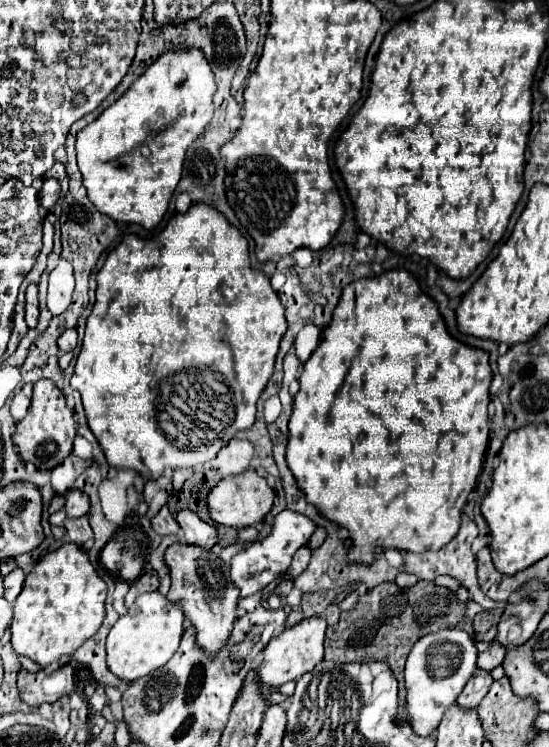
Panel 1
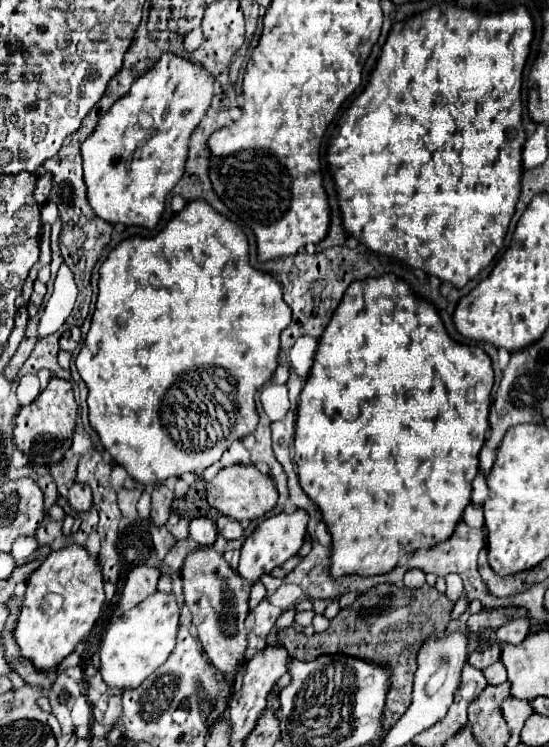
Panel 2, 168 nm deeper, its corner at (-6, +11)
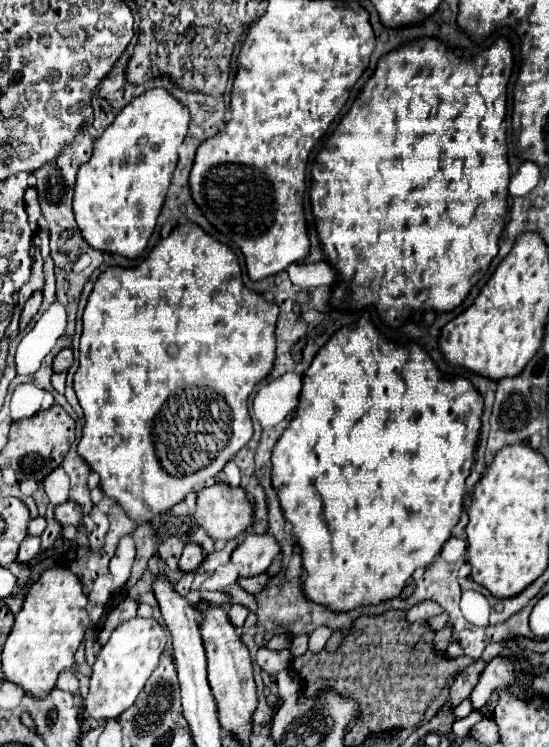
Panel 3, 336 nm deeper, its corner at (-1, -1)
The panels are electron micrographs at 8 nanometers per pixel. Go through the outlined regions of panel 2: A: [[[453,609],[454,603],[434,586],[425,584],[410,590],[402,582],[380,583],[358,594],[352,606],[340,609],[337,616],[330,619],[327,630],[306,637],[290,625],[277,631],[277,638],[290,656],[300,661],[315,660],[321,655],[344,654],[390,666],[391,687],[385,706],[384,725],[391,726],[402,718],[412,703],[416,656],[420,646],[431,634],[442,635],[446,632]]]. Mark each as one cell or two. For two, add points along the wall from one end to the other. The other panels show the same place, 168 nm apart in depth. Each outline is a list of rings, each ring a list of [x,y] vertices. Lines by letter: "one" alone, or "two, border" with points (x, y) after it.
A: one

